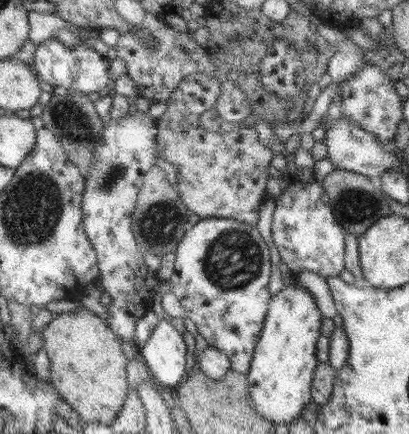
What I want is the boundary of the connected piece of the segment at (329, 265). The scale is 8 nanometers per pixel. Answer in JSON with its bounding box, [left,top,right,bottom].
[272,175,345,279]

